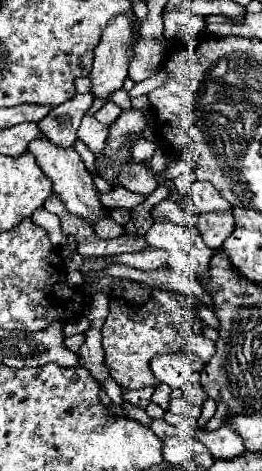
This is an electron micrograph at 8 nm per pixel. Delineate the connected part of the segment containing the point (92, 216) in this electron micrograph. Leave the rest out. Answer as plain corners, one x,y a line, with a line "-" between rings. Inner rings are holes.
44,138
44,140
34,140
30,144
28,152
34,154
36,164
52,180
52,194
56,194
60,198
60,202
66,206
68,212
72,212
74,216
82,218
90,226
94,222
98,222
100,218
108,216
108,210
104,208
104,204
98,198
98,190
94,186
94,180
92,180
90,172
86,170
84,162
80,160
80,156
76,154
76,150
72,150
72,148
58,148
54,144
50,144
50,140

